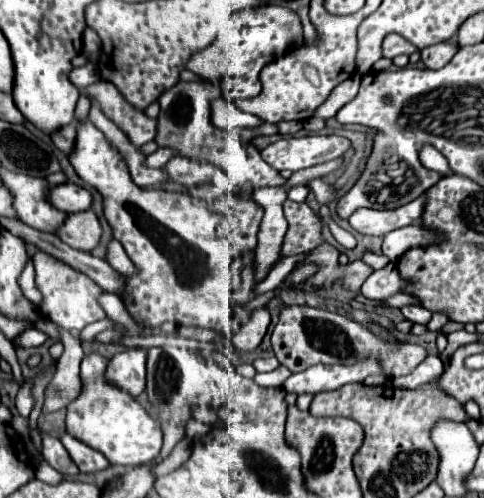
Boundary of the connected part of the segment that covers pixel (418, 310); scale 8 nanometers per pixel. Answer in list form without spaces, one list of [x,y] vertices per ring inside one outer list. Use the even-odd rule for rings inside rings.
[[[406,305],[402,307],[402,315],[412,323],[422,323],[422,325],[426,325],[432,317],[428,309],[422,309],[422,305]]]

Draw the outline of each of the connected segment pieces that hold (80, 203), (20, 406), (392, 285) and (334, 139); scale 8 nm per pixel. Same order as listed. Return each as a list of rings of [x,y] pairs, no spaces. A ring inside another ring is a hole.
[[[62,183],[62,185],[54,185],[48,189],[46,199],[50,205],[54,205],[56,209],[64,211],[64,213],[74,213],[74,211],[86,211],[92,205],[92,195],[78,185],[72,183]]]
[[[30,379],[20,387],[16,395],[16,409],[22,417],[28,417],[32,411],[32,397],[30,397]]]
[[[390,263],[386,265],[384,269],[380,271],[374,271],[362,285],[362,295],[366,299],[372,299],[372,301],[382,301],[386,299],[388,295],[394,295],[398,293],[402,287],[406,287],[406,283],[398,277],[398,271],[396,267]]]
[[[308,135],[280,139],[268,145],[260,155],[279,172],[289,170],[292,173],[306,167],[314,167],[332,159],[342,157],[350,149],[350,141],[338,135]]]

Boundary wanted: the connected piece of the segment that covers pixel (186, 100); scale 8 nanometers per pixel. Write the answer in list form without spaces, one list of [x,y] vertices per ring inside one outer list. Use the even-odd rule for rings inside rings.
[[[198,79],[192,83],[180,81],[172,89],[164,91],[158,97],[160,113],[156,119],[158,131],[156,131],[156,139],[154,139],[158,143],[158,147],[170,147],[180,157],[216,165],[224,173],[234,171],[234,169],[226,169],[226,161],[234,161],[234,157],[226,157],[226,151],[222,151],[224,131],[218,129],[210,119],[210,101],[220,95],[222,95],[222,89],[218,85],[212,85],[210,81],[204,81],[204,79]]]

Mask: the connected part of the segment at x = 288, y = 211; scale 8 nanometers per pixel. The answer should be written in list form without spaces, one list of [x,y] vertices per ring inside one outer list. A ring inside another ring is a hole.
[[[286,199],[282,207],[290,225],[281,249],[282,256],[298,255],[324,243],[322,219],[306,203],[294,203]]]

